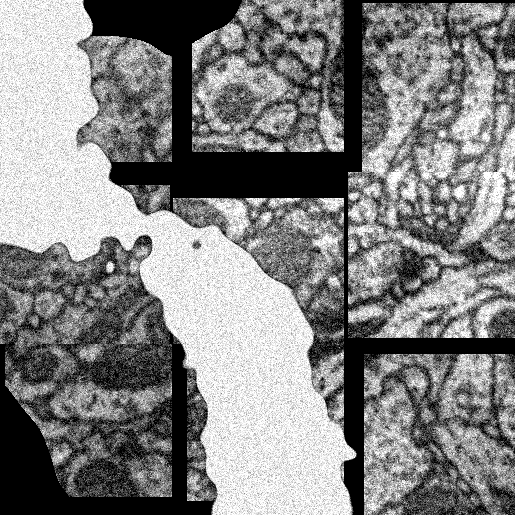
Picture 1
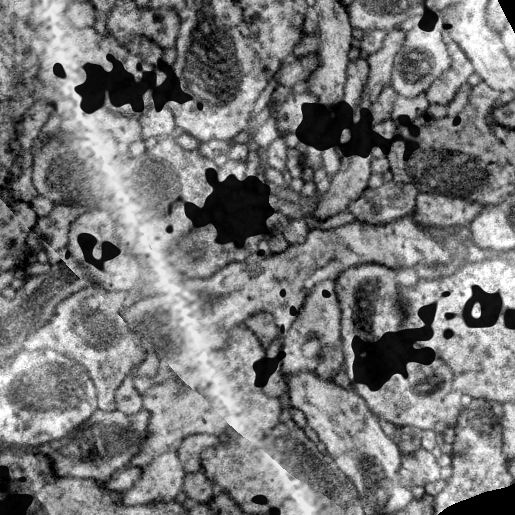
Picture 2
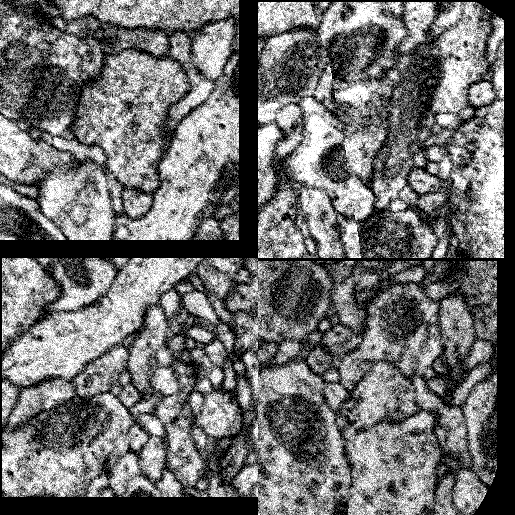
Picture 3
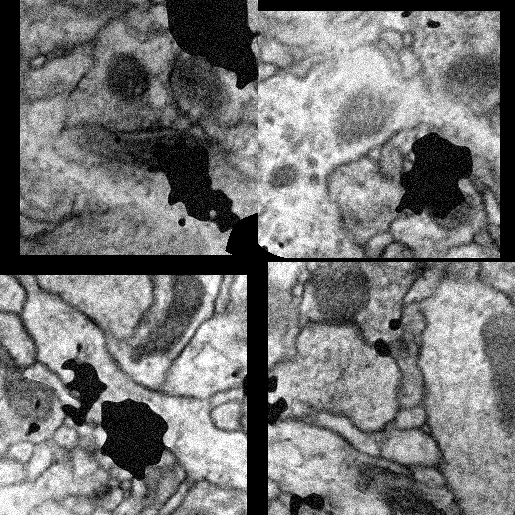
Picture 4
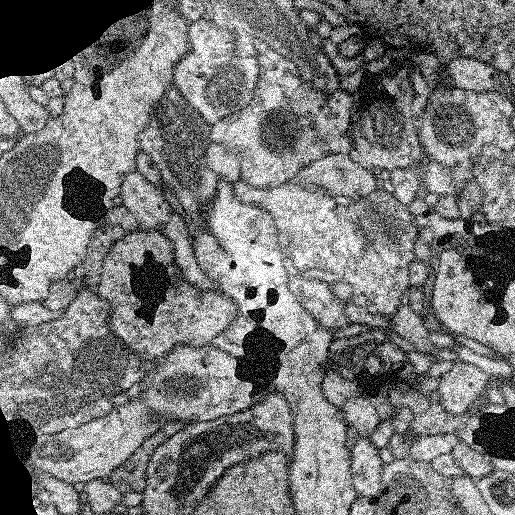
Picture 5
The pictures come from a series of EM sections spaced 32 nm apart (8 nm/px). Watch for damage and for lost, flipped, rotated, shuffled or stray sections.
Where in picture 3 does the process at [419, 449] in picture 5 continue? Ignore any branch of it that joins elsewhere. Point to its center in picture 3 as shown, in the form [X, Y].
[152, 425]

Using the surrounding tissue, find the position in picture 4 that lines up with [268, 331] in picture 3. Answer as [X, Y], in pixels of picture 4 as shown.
[430, 56]

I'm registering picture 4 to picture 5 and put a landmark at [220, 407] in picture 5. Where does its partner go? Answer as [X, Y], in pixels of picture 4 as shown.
[198, 344]

